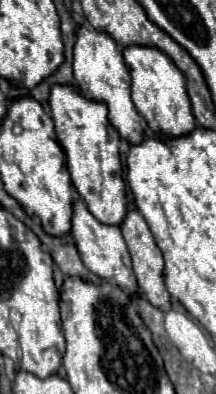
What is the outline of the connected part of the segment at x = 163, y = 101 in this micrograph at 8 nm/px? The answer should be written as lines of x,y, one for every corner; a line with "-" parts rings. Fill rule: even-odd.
128,45
122,49
122,55
132,77
132,101
138,113
146,119
148,129
160,137
178,137
190,133
196,123
190,97
186,93
186,77
174,65
174,61
170,61
170,57
160,49
148,45

